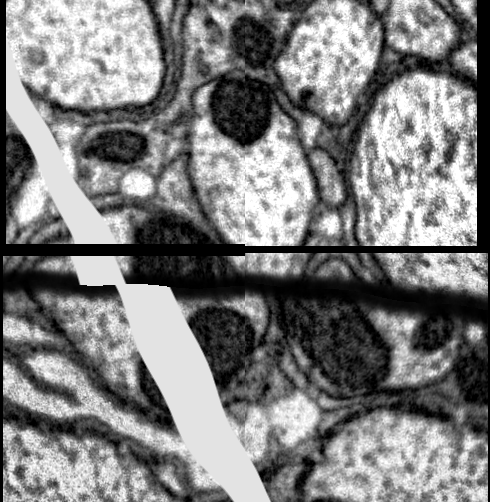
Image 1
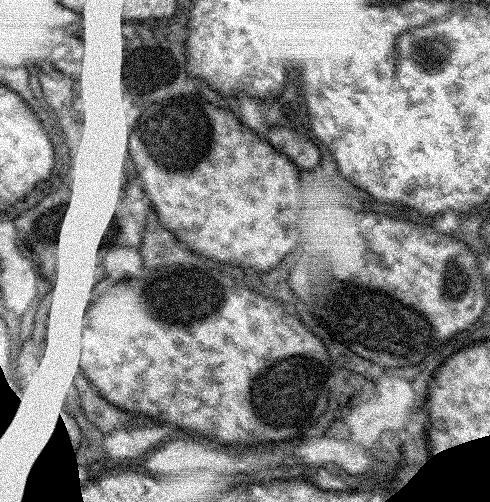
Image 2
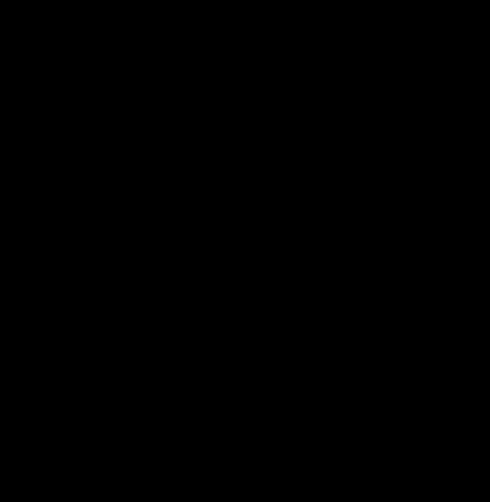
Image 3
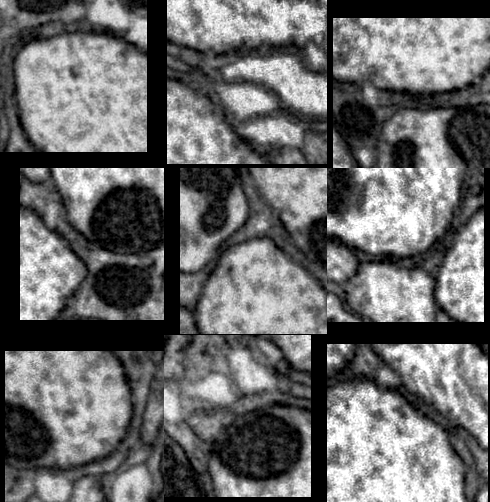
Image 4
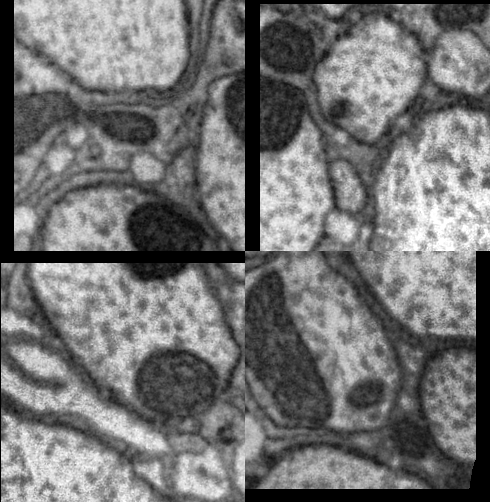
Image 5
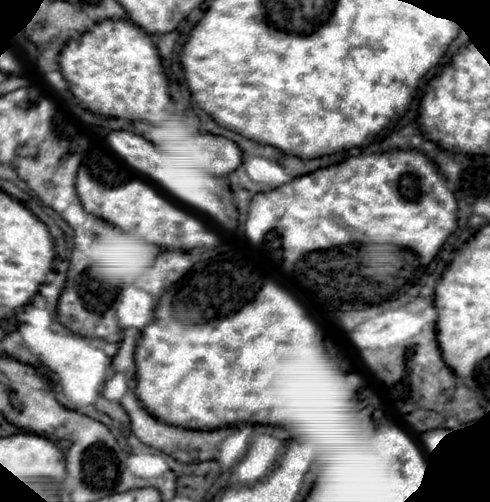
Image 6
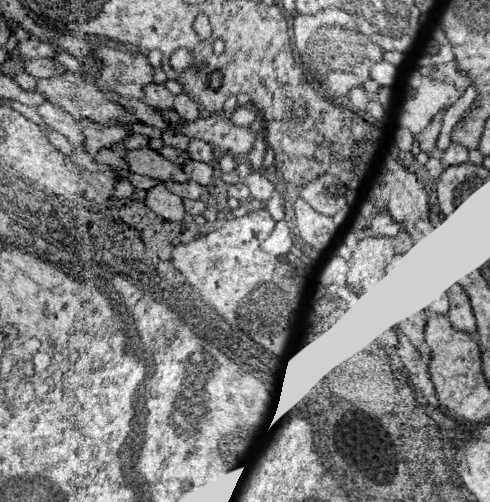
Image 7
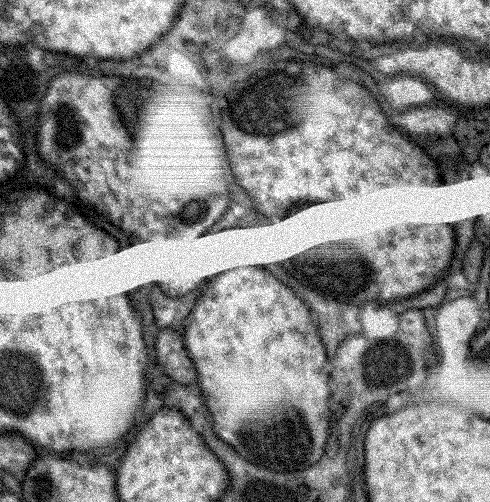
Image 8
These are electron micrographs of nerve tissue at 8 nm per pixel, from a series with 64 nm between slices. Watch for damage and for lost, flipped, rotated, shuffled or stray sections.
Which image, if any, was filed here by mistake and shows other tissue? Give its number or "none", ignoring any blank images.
7

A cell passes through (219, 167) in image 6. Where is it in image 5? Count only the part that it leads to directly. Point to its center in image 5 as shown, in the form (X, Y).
(350, 193)

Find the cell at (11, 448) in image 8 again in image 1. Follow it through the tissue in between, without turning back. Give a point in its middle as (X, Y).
(472, 59)

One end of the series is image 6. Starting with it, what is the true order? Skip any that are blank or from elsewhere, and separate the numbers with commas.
6, 8, 4, 2, 1, 5

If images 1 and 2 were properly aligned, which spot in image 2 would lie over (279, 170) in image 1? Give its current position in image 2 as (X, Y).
(250, 169)

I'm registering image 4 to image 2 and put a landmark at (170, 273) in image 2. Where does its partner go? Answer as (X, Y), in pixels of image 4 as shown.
(15, 458)

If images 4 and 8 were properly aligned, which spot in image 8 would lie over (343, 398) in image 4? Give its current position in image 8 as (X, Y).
(15, 204)

